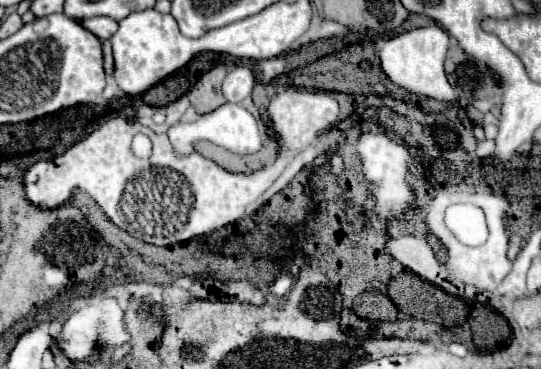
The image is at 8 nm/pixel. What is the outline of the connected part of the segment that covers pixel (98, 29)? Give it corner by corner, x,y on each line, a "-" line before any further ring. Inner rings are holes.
96,16
96,18
88,18
82,22
82,26
86,30
90,30
92,34
96,34
100,40
108,40
116,30
118,30
118,22
112,20
112,18
102,18
102,16

